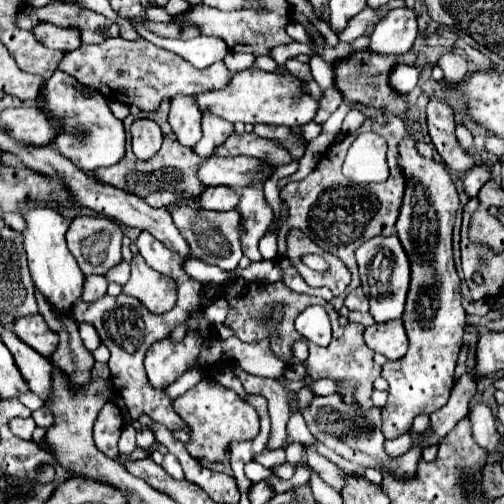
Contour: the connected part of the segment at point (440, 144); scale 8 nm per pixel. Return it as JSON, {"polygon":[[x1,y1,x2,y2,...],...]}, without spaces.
{"polygon":[[428,102,426,122,432,144,442,160,452,170,468,170,474,166,474,156,460,146,454,134,454,110,448,102]]}

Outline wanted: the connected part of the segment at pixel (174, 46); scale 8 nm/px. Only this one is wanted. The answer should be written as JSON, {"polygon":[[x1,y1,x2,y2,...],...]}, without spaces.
{"polygon":[[196,36,192,40,172,40,172,38,158,38,156,46,172,50,186,58,196,68,208,68,214,62,224,60,224,56,230,52,230,48,224,44,224,40,212,38,212,36]]}

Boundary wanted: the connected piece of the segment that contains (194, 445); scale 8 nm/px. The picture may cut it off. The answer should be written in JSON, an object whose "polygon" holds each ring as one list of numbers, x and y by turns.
{"polygon":[[206,378,204,382,190,388,186,394,178,396,174,400,174,410,190,428,190,440,186,442,186,450,196,460,222,462,232,442,252,440,260,432,260,418,256,410,234,390,220,386,212,378]]}

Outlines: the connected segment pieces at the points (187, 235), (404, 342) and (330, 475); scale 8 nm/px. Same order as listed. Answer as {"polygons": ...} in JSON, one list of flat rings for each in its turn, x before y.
{"polygons":[[[180,204,180,208,170,208,172,220,184,240,192,250,192,258,198,258,206,264,218,266,222,270,234,270,242,258,242,234,244,234,244,220,238,210,230,212,210,212,192,208,188,204]],[[390,320,382,324,374,322,366,328,364,340,374,352,384,354,388,360,398,360,408,350,408,336,402,320]],[[306,446,306,456,304,456,302,462,306,462,312,470,316,470,324,482,328,482,332,488,342,492,342,476,338,472,336,464,332,464,330,460,326,460,318,452,314,452,310,446]]]}

